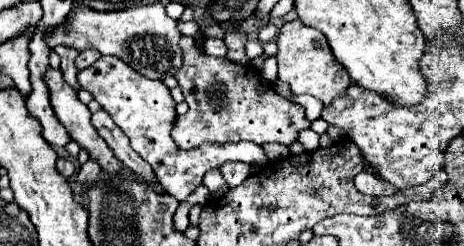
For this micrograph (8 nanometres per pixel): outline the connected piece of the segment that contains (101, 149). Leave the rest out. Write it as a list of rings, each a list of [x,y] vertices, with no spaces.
[[[48,67],[48,71],[44,73],[44,83],[46,83],[48,89],[50,89],[50,105],[52,105],[54,113],[56,113],[56,117],[58,117],[58,121],[60,121],[60,123],[68,129],[68,133],[72,135],[72,139],[74,139],[80,147],[86,147],[86,149],[90,151],[90,157],[98,159],[100,167],[102,167],[108,175],[120,175],[122,163],[114,157],[114,153],[108,149],[108,145],[104,143],[104,139],[102,139],[102,137],[96,133],[96,129],[92,127],[92,123],[90,123],[90,115],[92,115],[92,113],[88,111],[88,107],[86,107],[84,103],[80,103],[76,91],[64,81],[62,71]]]

